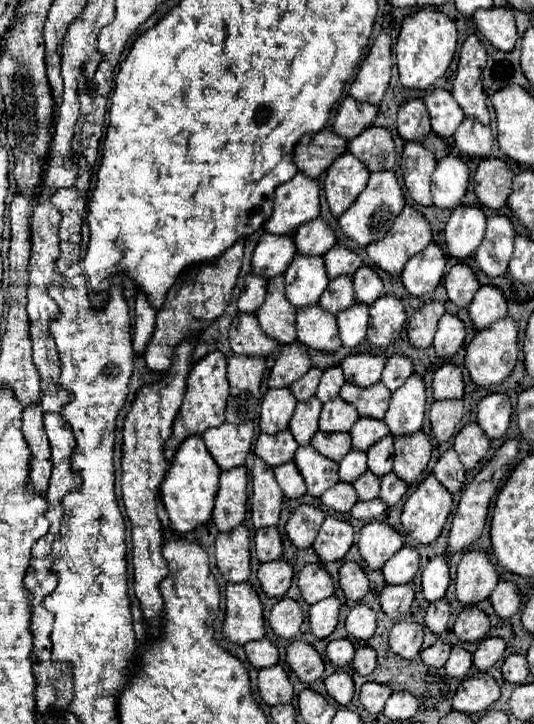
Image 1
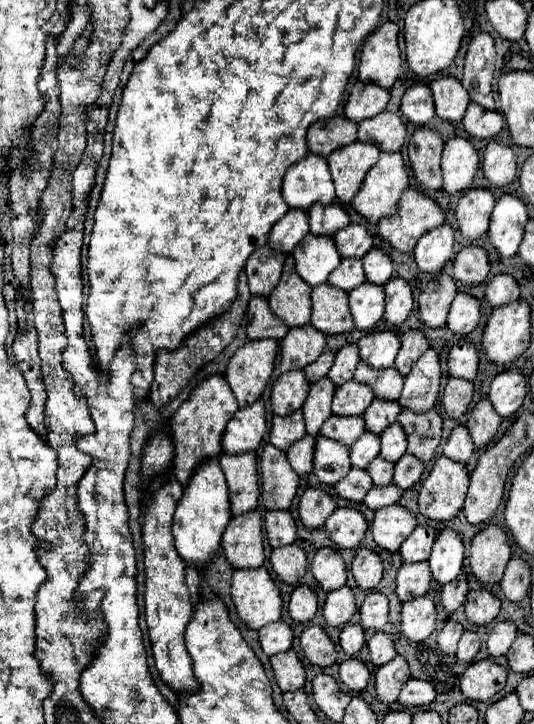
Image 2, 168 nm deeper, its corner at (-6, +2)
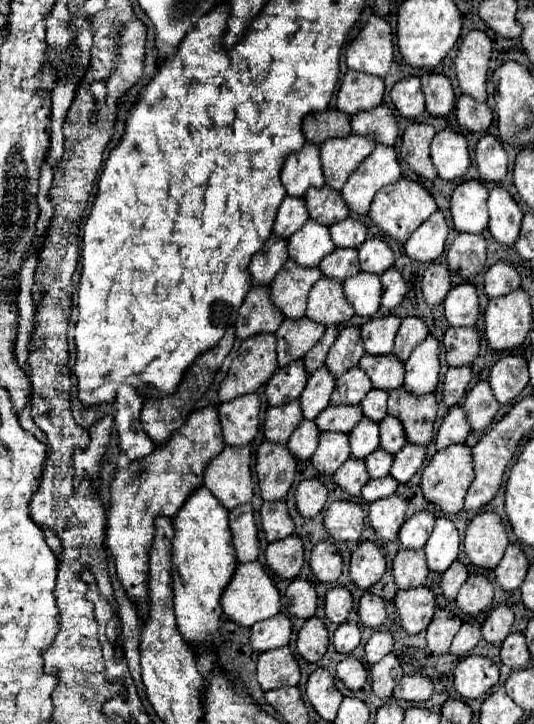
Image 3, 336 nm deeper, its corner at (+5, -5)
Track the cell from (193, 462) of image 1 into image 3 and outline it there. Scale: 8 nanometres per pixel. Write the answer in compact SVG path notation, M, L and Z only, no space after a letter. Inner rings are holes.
M199 486L173 518L175 536L171 540L171 556L177 626L191 646L205 646L207 652L211 650L211 644L219 640L217 628L223 614L219 596L237 566L237 558L233 558L233 548L229 544L227 514L229 512L219 504L219 500L205 486Z

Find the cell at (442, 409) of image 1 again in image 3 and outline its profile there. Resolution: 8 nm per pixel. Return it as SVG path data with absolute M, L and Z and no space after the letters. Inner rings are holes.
M449 368L443 380L443 402L447 408L453 408L461 402L467 392L467 384L471 382L471 368Z

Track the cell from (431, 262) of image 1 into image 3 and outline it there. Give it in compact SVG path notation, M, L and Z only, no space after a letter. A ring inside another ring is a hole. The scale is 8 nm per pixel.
M437 210L407 240L407 244L405 244L407 256L413 262L421 262L421 264L431 264L431 262L439 260L439 256L445 250L447 232L449 232L449 226L447 226L443 214Z

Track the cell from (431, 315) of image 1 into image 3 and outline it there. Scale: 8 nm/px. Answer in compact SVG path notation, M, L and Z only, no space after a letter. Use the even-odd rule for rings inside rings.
M429 264L423 274L423 298L431 308L443 304L451 290L451 272L443 264Z

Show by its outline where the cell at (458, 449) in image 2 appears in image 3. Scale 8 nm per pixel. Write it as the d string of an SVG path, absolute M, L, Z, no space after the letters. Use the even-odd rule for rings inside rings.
M453 406L445 420L441 422L441 428L435 438L437 450L449 448L453 444L465 444L465 438L469 434L469 424L465 420L465 412L461 406Z

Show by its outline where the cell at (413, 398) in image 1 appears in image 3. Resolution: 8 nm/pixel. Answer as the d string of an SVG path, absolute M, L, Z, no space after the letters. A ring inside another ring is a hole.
M427 336L405 362L403 390L413 396L425 396L435 392L439 382L439 342Z

